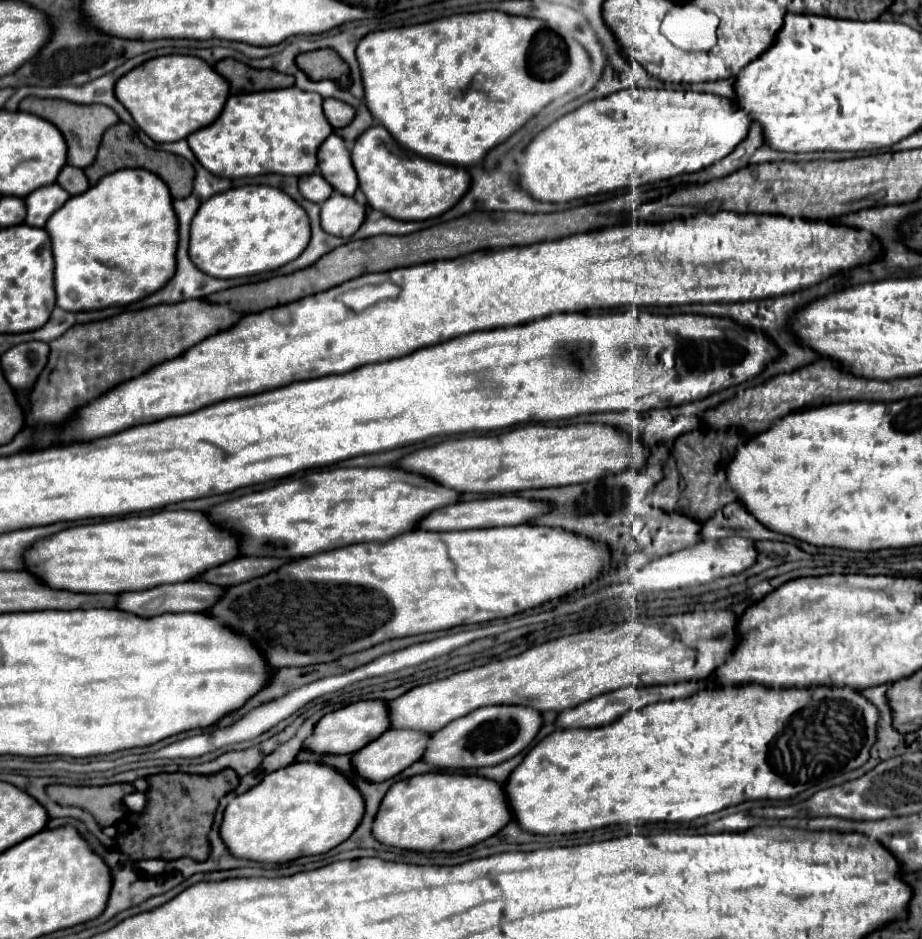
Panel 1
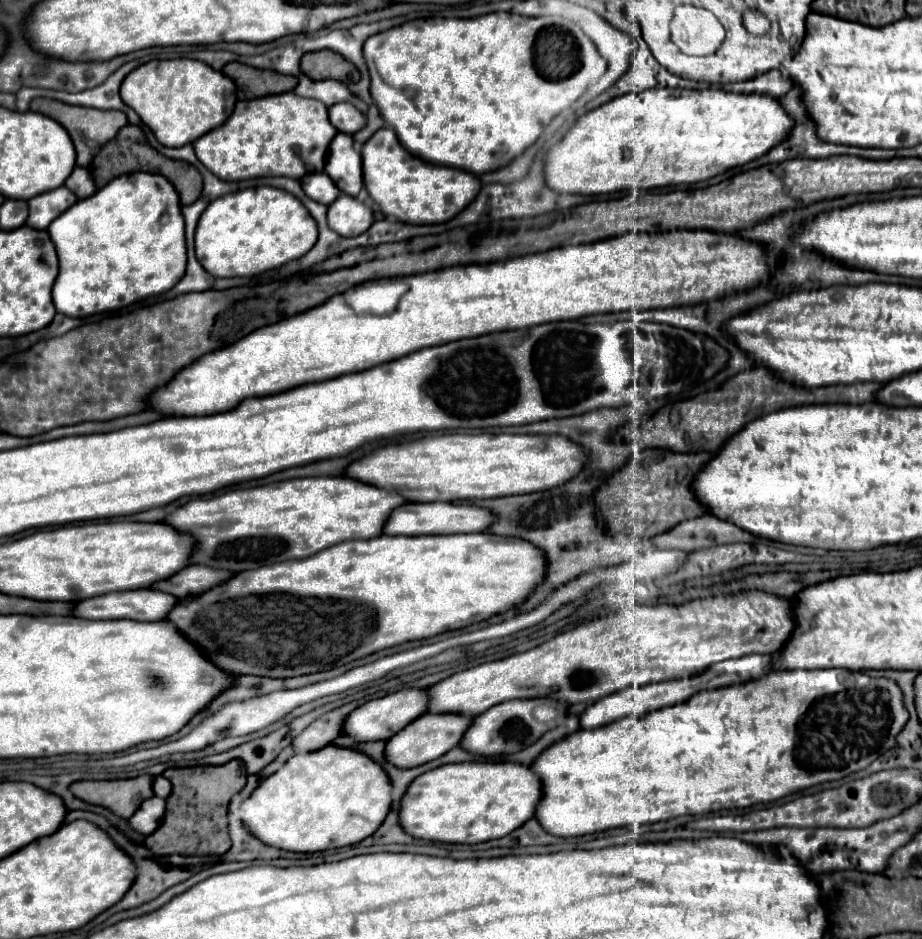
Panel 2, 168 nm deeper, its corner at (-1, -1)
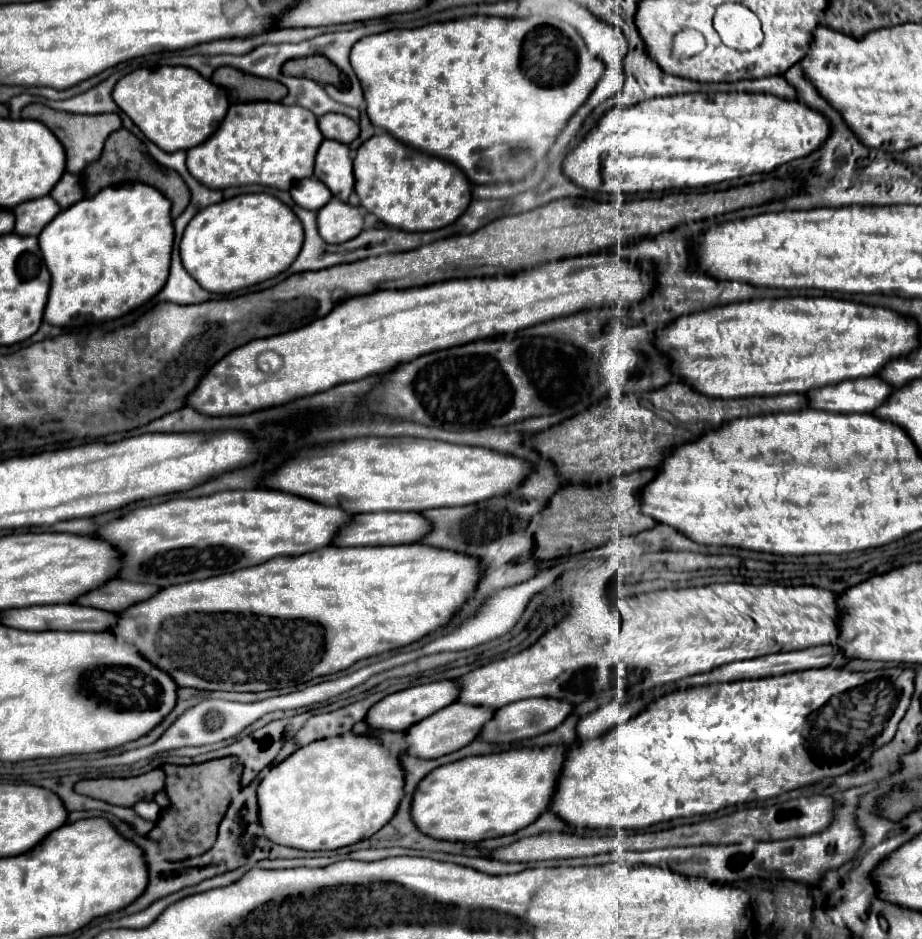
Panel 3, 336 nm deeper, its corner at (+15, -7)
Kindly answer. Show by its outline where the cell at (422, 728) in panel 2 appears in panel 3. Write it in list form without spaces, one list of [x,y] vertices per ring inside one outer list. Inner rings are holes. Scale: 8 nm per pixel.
[[[454,702],[450,706],[444,706],[442,710],[434,712],[432,716],[416,722],[414,726],[410,726],[404,732],[404,740],[406,740],[406,752],[420,758],[420,760],[432,760],[432,758],[440,758],[444,754],[456,752],[460,748],[464,748],[466,744],[470,744],[480,728],[492,718],[492,710],[482,708],[482,706],[468,706],[468,704],[460,704]]]

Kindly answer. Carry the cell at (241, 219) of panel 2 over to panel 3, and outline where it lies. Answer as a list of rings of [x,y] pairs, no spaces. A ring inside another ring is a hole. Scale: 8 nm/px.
[[[268,192],[240,194],[200,210],[180,242],[184,268],[208,292],[236,292],[284,272],[300,254],[304,240],[296,214]]]

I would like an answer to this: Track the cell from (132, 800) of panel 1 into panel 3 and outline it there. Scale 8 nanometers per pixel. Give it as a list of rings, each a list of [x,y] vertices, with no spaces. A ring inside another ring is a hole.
[[[136,802],[132,806],[132,810],[144,818],[144,820],[150,820],[150,822],[156,822],[158,816],[160,816],[160,806],[156,802]]]

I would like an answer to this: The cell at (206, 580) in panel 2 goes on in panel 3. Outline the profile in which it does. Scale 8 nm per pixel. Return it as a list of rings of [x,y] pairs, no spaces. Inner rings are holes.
[[[112,580],[108,586],[100,586],[86,596],[82,596],[78,602],[88,604],[102,610],[124,610],[132,606],[134,602],[140,602],[144,598],[152,598],[152,594],[160,590],[160,586],[154,584],[140,584],[140,582],[126,582],[126,580]]]

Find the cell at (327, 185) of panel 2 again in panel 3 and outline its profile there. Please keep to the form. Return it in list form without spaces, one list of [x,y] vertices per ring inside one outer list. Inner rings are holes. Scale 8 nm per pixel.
[[[304,178],[304,180],[300,180],[290,190],[290,194],[292,194],[292,200],[298,206],[306,208],[306,210],[320,210],[332,198],[330,190],[318,178]]]

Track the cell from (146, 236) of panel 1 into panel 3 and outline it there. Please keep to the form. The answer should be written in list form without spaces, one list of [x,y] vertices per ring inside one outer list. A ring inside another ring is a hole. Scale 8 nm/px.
[[[126,182],[126,184],[120,184],[120,186],[108,186],[108,188],[100,190],[96,196],[80,200],[80,202],[76,202],[76,206],[70,206],[68,210],[62,210],[40,232],[40,238],[38,238],[40,252],[44,254],[44,262],[50,270],[50,274],[52,274],[52,286],[50,286],[50,296],[48,296],[48,304],[46,304],[46,310],[44,310],[44,320],[54,324],[54,326],[74,326],[74,324],[80,324],[82,320],[86,320],[86,322],[106,322],[106,320],[120,318],[122,314],[128,314],[130,310],[142,306],[144,302],[154,298],[164,288],[164,282],[168,280],[172,242],[174,242],[174,226],[172,226],[172,218],[170,218],[170,200],[164,194],[160,194],[156,188],[152,188],[148,184],[142,184],[142,182]]]

